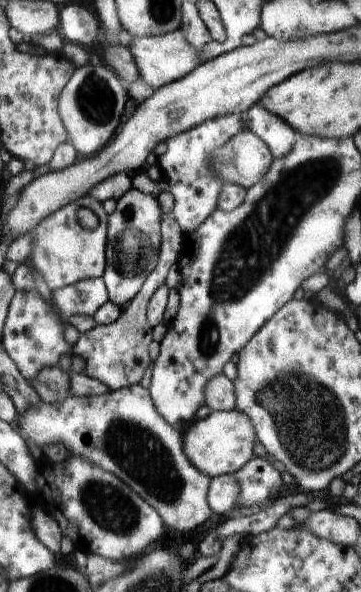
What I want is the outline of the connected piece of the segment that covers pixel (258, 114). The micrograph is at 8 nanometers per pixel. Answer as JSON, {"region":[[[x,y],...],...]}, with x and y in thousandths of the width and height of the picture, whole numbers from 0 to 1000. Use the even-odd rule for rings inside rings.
{"region":[[[698,176],[681,196],[687,223],[709,226],[742,247],[759,270],[792,264],[820,243],[820,236],[831,236],[831,230],[820,226],[820,220],[809,220],[809,213],[798,213],[798,206],[742,189],[726,176]]]}

